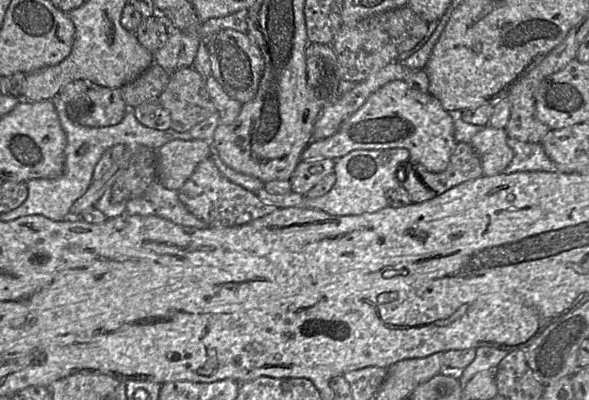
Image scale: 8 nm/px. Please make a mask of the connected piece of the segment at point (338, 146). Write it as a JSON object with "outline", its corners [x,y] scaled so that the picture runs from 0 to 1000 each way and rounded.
{"outline":[[[686,200],[654,210],[635,230],[572,330],[542,353],[528,353],[514,375],[511,400],[572,400],[601,375],[686,370],[694,378],[694,408],[716,413],[722,425],[747,433],[762,410],[772,370],[767,298],[744,248],[728,230],[699,223]]]}

